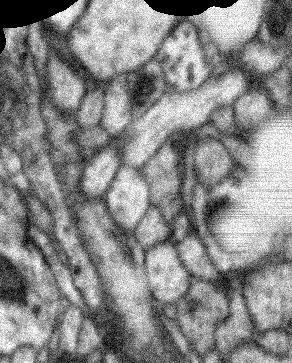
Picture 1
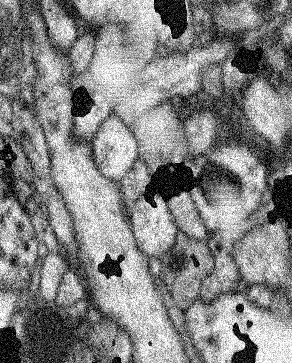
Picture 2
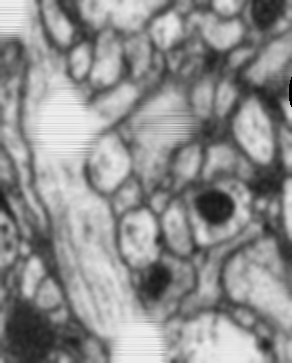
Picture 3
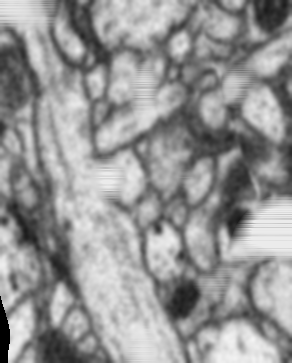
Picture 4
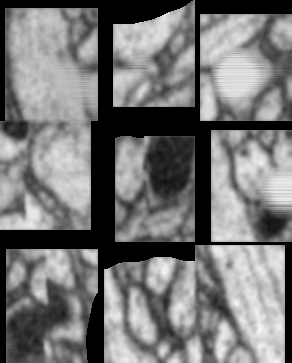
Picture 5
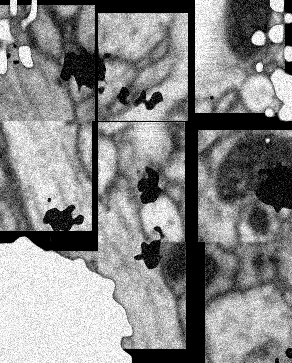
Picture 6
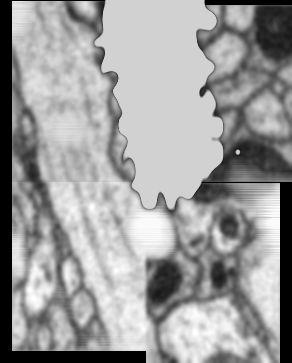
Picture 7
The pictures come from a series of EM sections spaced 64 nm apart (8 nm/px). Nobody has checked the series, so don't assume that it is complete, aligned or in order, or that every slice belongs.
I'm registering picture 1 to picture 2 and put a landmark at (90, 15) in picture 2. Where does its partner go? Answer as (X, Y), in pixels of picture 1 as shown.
(98, 65)

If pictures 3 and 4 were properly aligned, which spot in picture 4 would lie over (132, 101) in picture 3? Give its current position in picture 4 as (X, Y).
(145, 119)

